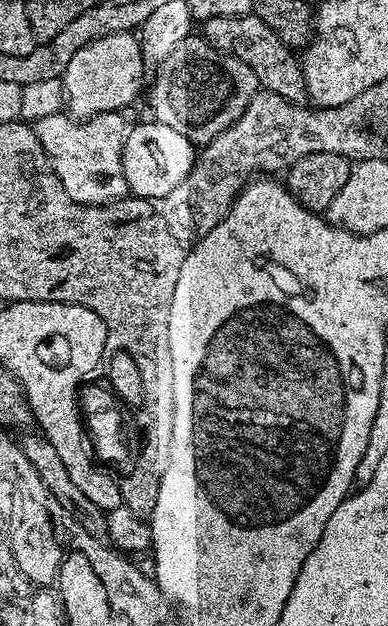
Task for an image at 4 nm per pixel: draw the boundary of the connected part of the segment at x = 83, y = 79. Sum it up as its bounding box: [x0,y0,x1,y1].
[62,32,146,119]

